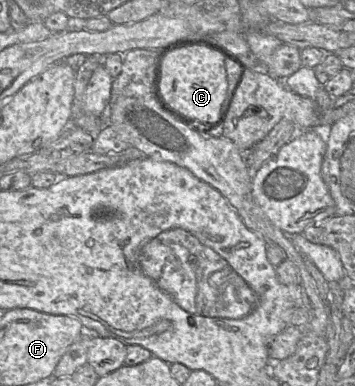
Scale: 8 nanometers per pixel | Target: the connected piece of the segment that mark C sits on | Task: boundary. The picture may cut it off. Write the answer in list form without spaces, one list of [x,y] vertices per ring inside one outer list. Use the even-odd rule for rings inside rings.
[[[194,45],[174,50],[162,62],[158,90],[163,101],[184,118],[214,121],[222,114],[228,91],[226,61],[220,52],[206,46]]]

